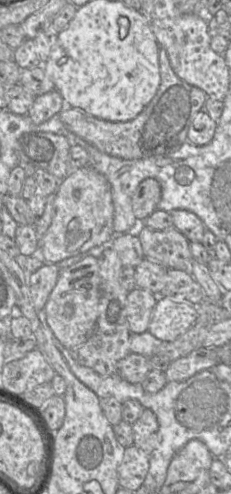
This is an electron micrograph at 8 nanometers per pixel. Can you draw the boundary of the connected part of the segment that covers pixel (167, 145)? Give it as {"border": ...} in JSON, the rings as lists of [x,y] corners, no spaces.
{"border":[[[163,48],[159,51],[160,85],[154,98],[132,120],[114,122],[96,118],[85,111],[66,107],[59,117],[69,131],[79,136],[98,150],[125,160],[165,156],[188,142],[187,136],[194,117],[208,100],[206,92],[192,86],[173,71]]]}

